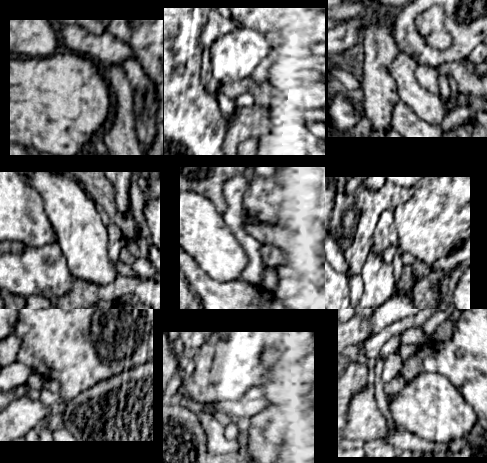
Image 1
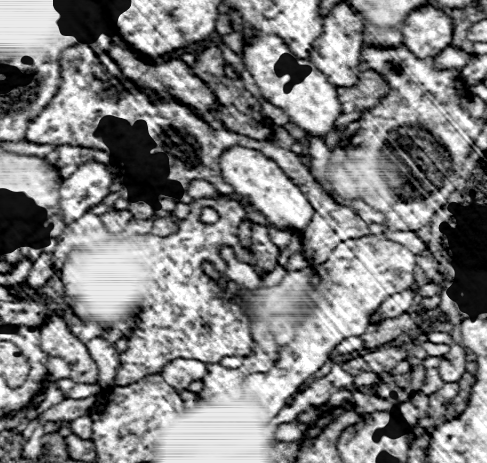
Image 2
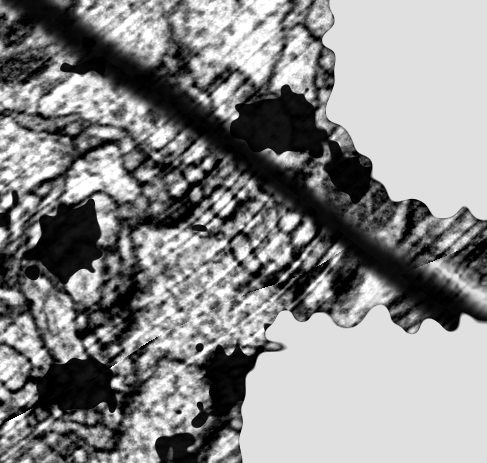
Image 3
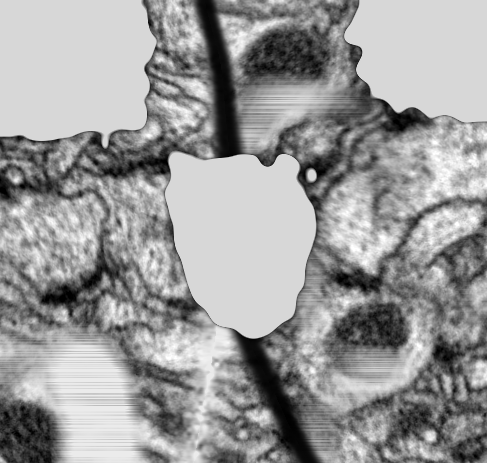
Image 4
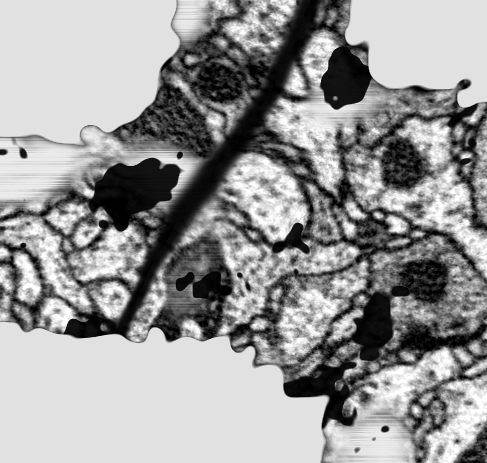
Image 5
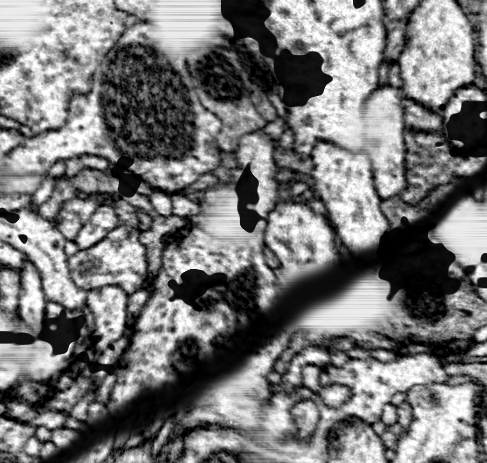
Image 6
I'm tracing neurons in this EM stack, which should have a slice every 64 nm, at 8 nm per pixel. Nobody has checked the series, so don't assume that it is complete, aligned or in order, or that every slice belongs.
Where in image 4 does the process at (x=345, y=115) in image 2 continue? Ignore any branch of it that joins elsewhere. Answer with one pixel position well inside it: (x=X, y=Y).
(x=435, y=279)

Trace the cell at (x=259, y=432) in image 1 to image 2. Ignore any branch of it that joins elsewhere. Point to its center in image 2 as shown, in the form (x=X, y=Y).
(x=377, y=336)

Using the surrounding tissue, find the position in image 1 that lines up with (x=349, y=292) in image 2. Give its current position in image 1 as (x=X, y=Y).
(x=265, y=356)

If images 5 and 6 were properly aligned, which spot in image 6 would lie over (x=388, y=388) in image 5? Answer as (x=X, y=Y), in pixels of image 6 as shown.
(x=359, y=385)

